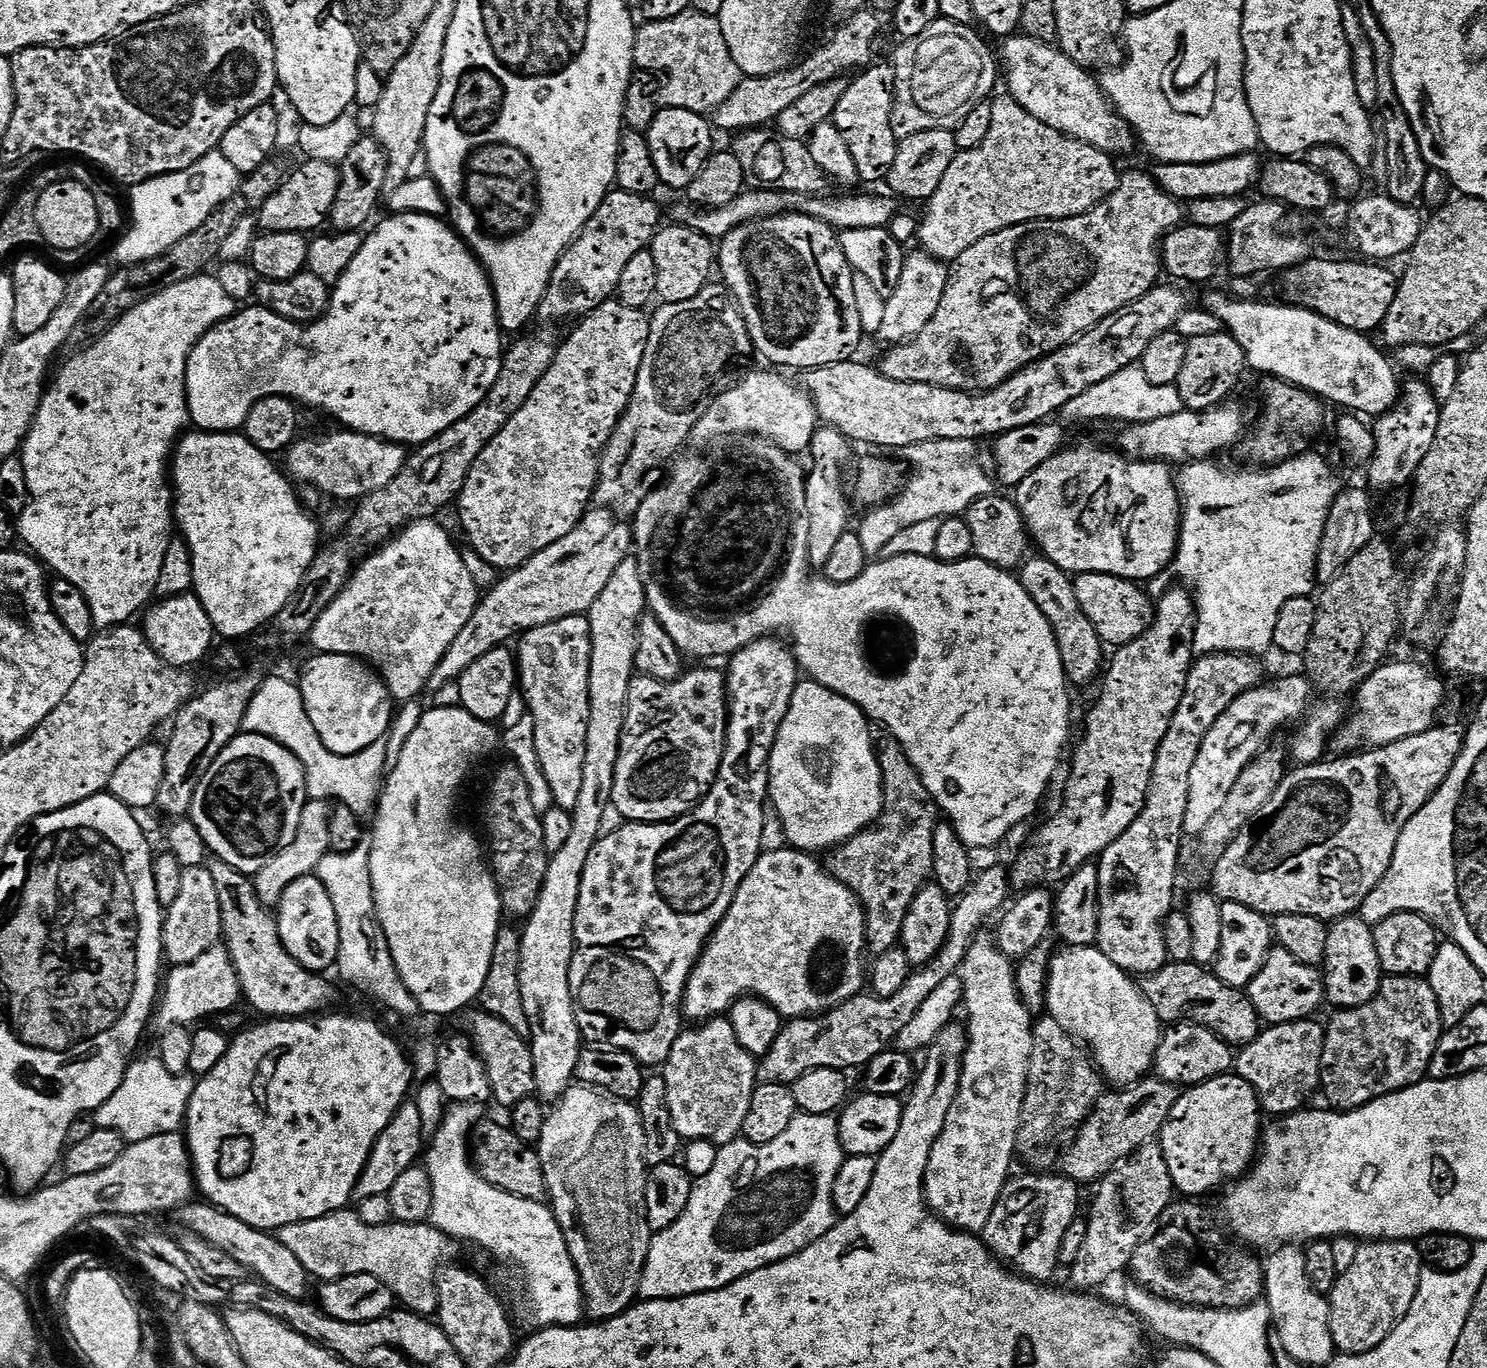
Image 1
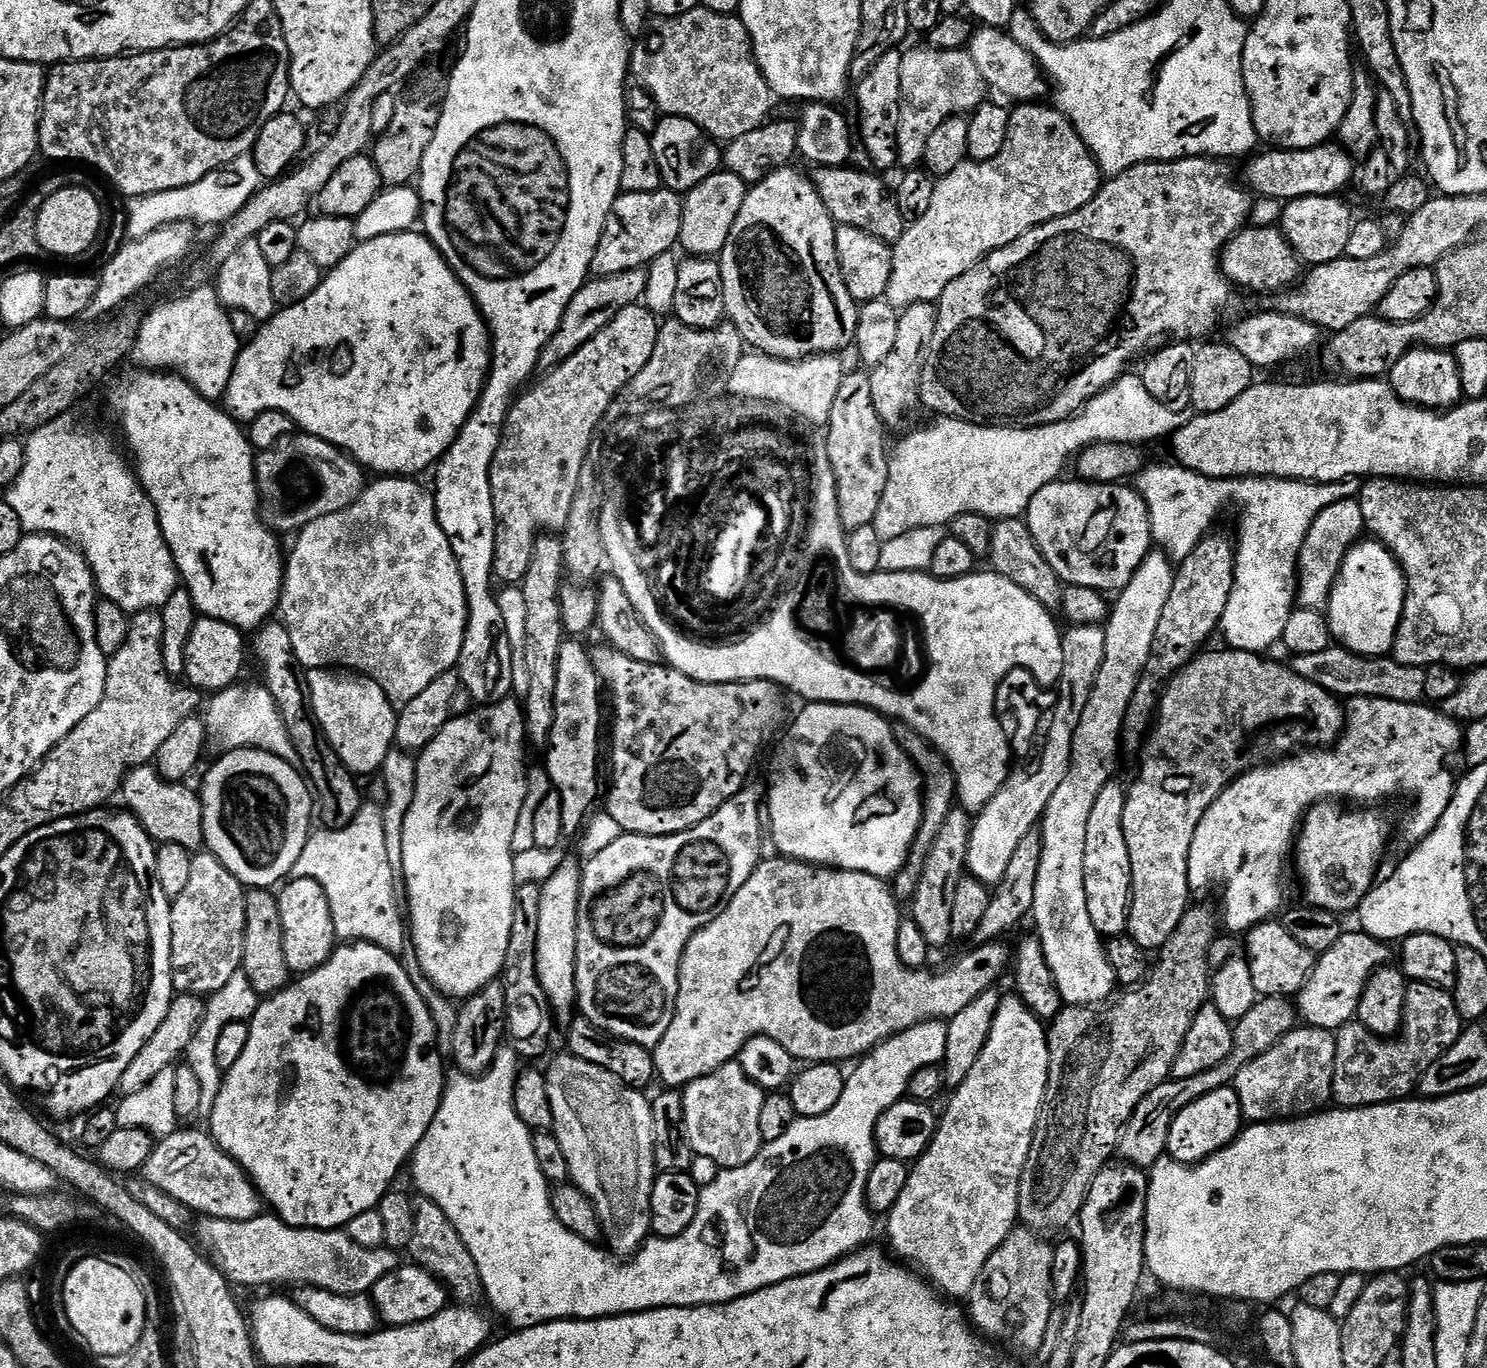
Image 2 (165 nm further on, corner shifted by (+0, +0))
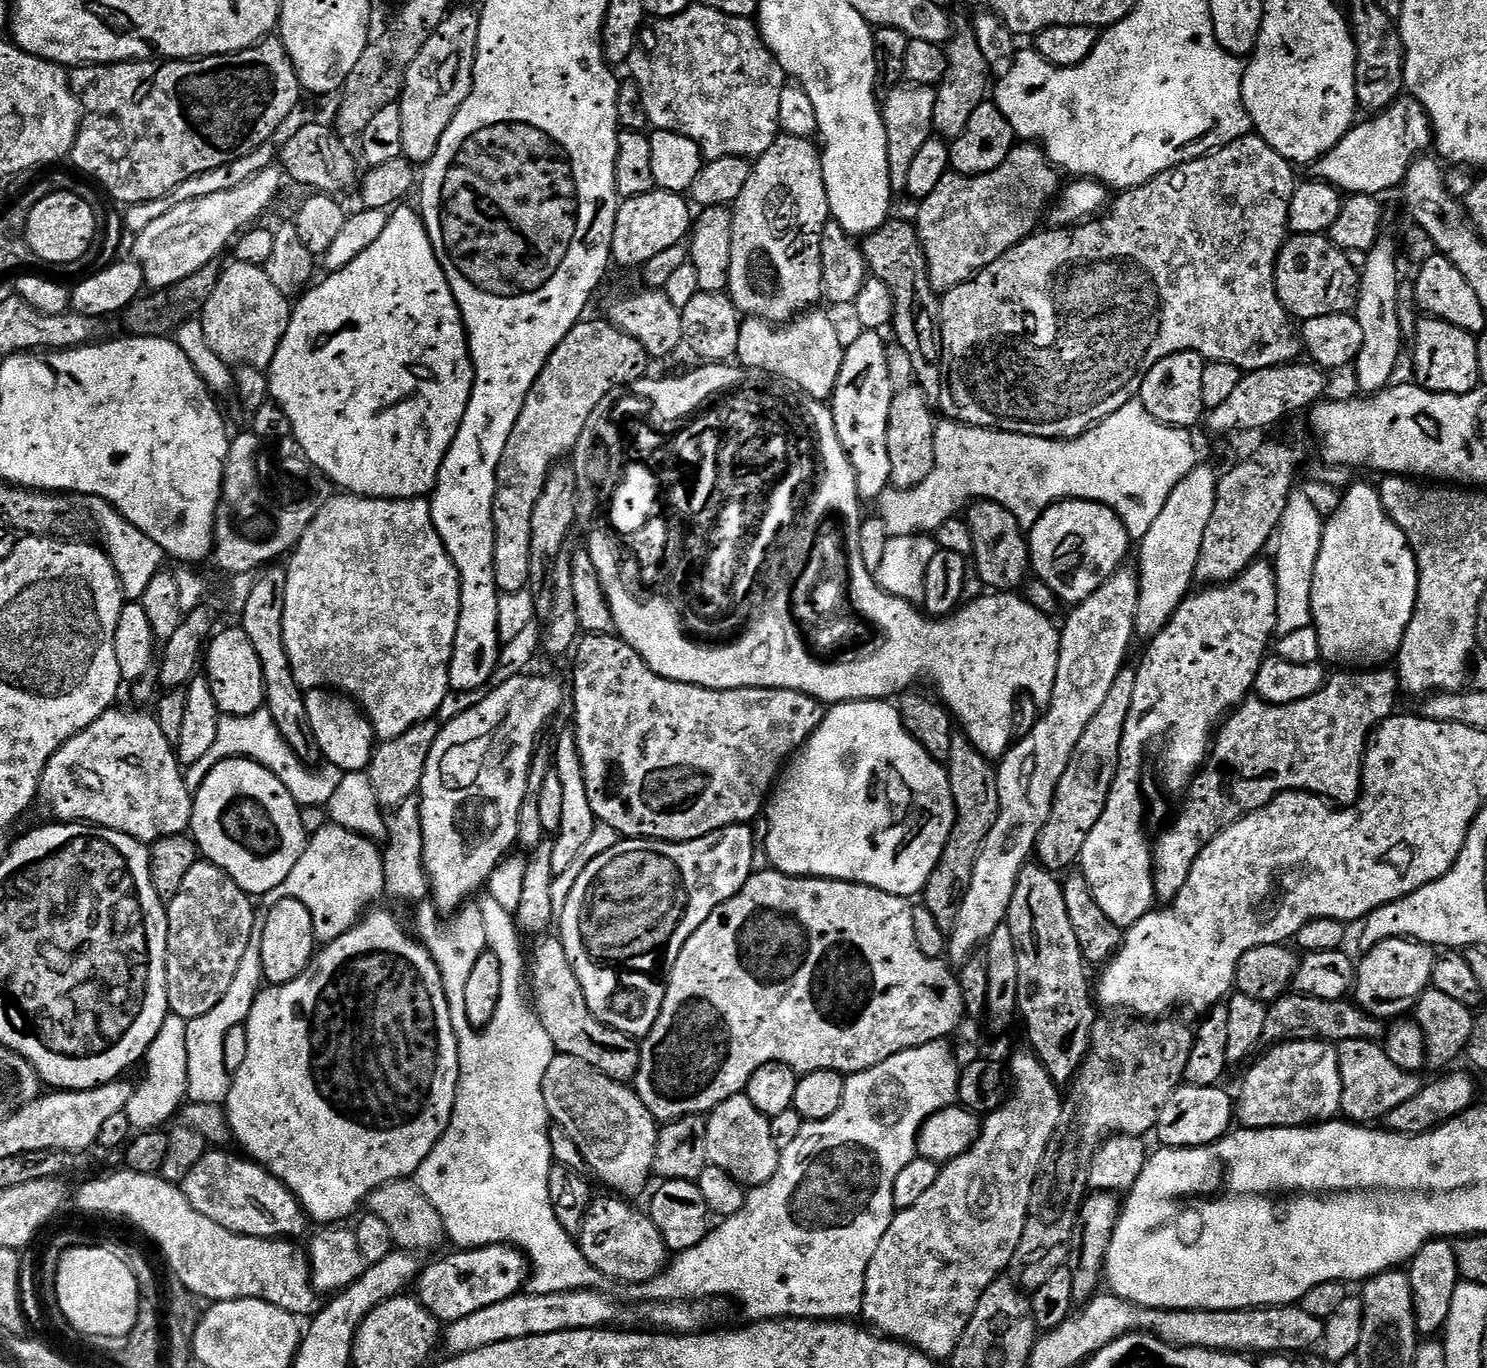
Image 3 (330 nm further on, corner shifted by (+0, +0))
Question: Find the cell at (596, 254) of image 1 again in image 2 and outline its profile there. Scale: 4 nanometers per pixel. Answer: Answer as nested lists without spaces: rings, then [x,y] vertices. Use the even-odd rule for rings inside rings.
[[[671,190],[650,194],[626,192],[617,196],[596,247],[592,272],[596,276],[629,272],[649,265],[660,254],[673,251],[680,239],[683,217],[684,206],[681,197]]]

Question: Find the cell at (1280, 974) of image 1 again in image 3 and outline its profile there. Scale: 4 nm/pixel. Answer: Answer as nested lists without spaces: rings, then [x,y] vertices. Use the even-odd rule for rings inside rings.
[[[1384,940],[1381,944],[1371,945],[1368,953],[1358,964],[1355,1003],[1372,1016],[1381,1018],[1400,1018],[1417,1007],[1420,995],[1433,987],[1438,963],[1437,949],[1419,940]]]

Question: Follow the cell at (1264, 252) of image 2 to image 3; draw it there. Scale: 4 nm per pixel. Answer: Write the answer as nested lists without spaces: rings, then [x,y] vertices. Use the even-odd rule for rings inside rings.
[[[1328,234],[1289,235],[1276,259],[1276,293],[1285,309],[1293,317],[1300,316],[1301,321],[1351,313],[1359,302],[1360,280],[1361,269],[1350,264],[1347,251],[1338,247]]]

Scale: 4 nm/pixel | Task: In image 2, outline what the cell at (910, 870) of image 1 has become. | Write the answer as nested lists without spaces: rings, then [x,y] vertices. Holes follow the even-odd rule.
[[[896,722],[892,724],[894,738],[900,744],[900,748],[912,760],[917,772],[922,777],[922,791],[924,793],[924,816],[920,819],[920,829],[916,832],[916,840],[912,843],[912,849],[908,851],[908,860],[900,867],[899,872],[894,877],[894,896],[897,901],[911,901],[912,895],[916,892],[916,887],[920,881],[920,875],[924,869],[924,860],[928,856],[930,846],[938,834],[949,813],[954,810],[954,801],[957,799],[956,775],[948,766],[948,761],[930,743],[923,740],[910,726]]]

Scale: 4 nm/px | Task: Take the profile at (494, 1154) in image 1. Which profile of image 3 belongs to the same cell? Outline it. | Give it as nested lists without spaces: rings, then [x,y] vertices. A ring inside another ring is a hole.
[[[604,1196],[595,1199],[588,1215],[583,1221],[584,1231],[578,1234],[578,1243],[584,1256],[600,1272],[601,1277],[612,1280],[621,1280],[624,1284],[639,1286],[653,1280],[667,1267],[670,1258],[670,1249],[658,1226],[653,1222],[651,1215],[647,1212],[639,1212],[632,1204],[624,1200],[615,1200],[612,1196]]]

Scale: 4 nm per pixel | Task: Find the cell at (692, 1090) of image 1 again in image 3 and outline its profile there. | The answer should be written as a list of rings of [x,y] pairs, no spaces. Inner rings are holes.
[[[747,1094],[731,1096],[726,1102],[722,1102],[707,1117],[708,1137],[710,1143],[710,1160],[715,1167],[725,1168],[735,1180],[740,1181],[745,1186],[759,1186],[768,1184],[774,1178],[774,1174],[781,1171],[780,1164],[781,1145],[778,1143],[776,1135],[772,1133],[772,1120],[754,1106],[754,1102]]]

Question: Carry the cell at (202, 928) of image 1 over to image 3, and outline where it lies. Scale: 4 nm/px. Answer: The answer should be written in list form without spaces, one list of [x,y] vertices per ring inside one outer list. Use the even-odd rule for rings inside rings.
[[[197,862],[195,866],[186,874],[185,882],[181,886],[180,892],[170,901],[170,959],[168,962],[168,979],[170,984],[170,995],[168,998],[169,1009],[176,1013],[186,1021],[192,1021],[199,1018],[214,1009],[218,1002],[222,1002],[222,998],[226,997],[226,992],[234,983],[235,975],[238,974],[238,968],[242,964],[242,960],[246,955],[247,948],[254,942],[255,934],[258,932],[258,922],[256,926],[256,908],[254,905],[253,897],[249,893],[237,886],[235,881],[227,876],[219,866],[216,864],[209,864],[207,862]]]

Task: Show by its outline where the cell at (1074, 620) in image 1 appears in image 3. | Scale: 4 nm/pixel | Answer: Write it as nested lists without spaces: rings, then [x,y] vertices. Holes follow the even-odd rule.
[[[989,503],[980,506],[976,517],[971,517],[970,527],[973,533],[980,531],[988,532],[988,540],[977,539],[976,551],[974,553],[974,568],[980,571],[980,576],[989,584],[992,590],[1016,590],[1029,579],[1033,571],[1032,553],[1030,551],[1030,540],[1026,535],[1026,528],[1020,525],[1020,520],[1015,516],[1011,507]]]

